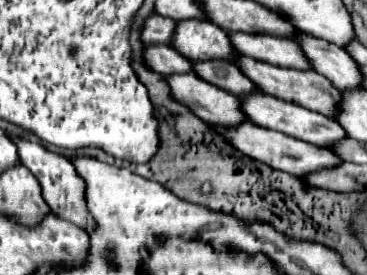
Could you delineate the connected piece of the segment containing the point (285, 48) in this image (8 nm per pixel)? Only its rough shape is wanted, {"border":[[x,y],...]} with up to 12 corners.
{"border":[[230,33],[232,45],[246,57],[312,69],[300,45],[282,37]]}

